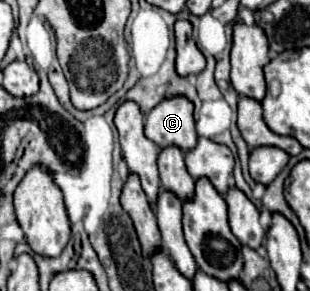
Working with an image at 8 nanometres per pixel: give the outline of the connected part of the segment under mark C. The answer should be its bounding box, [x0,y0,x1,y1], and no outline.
[145,97,197,153]

